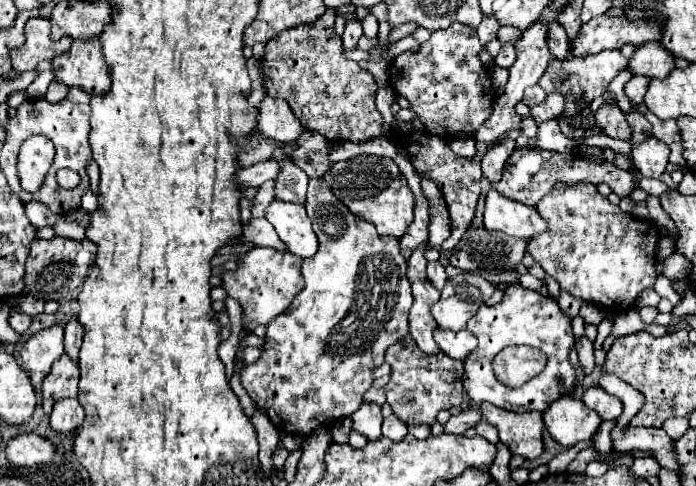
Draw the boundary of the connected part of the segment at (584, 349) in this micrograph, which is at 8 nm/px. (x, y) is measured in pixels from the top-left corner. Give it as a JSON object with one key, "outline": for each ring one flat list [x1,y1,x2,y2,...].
{"outline":[[580,336,574,344,576,352,578,352,578,358,580,358,580,364,584,368,586,374,590,374,594,370,594,344,586,338,586,336]]}

